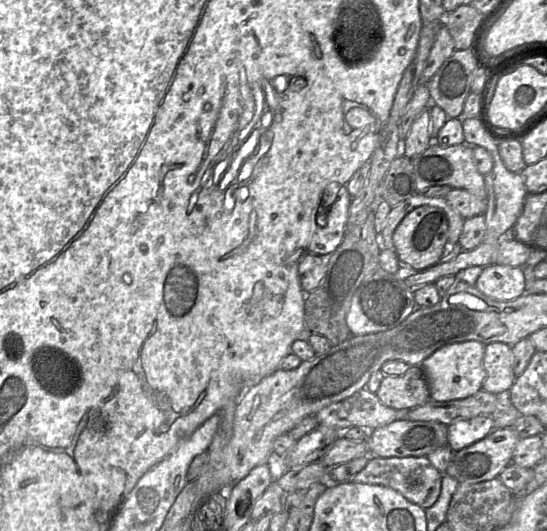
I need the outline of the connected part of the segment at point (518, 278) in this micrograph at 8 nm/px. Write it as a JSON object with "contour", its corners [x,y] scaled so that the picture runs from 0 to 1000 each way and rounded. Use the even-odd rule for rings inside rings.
{"contour":[[[914,497],[885,503],[868,540],[909,567],[934,567],[963,550],[956,505]]]}

